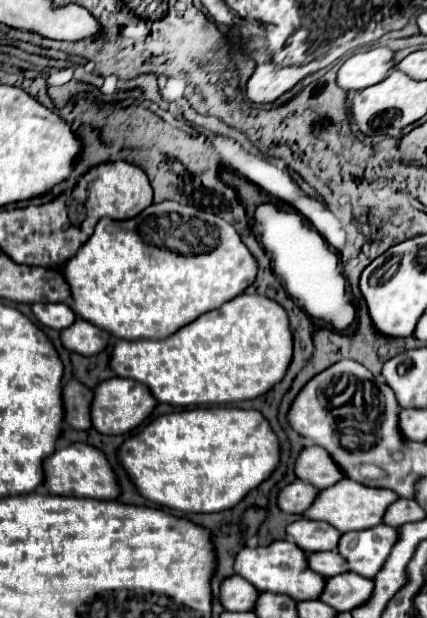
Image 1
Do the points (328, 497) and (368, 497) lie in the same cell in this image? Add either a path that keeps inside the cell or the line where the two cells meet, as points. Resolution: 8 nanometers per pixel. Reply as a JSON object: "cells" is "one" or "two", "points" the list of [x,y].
{"cells":"one","points":[[348,488]]}

